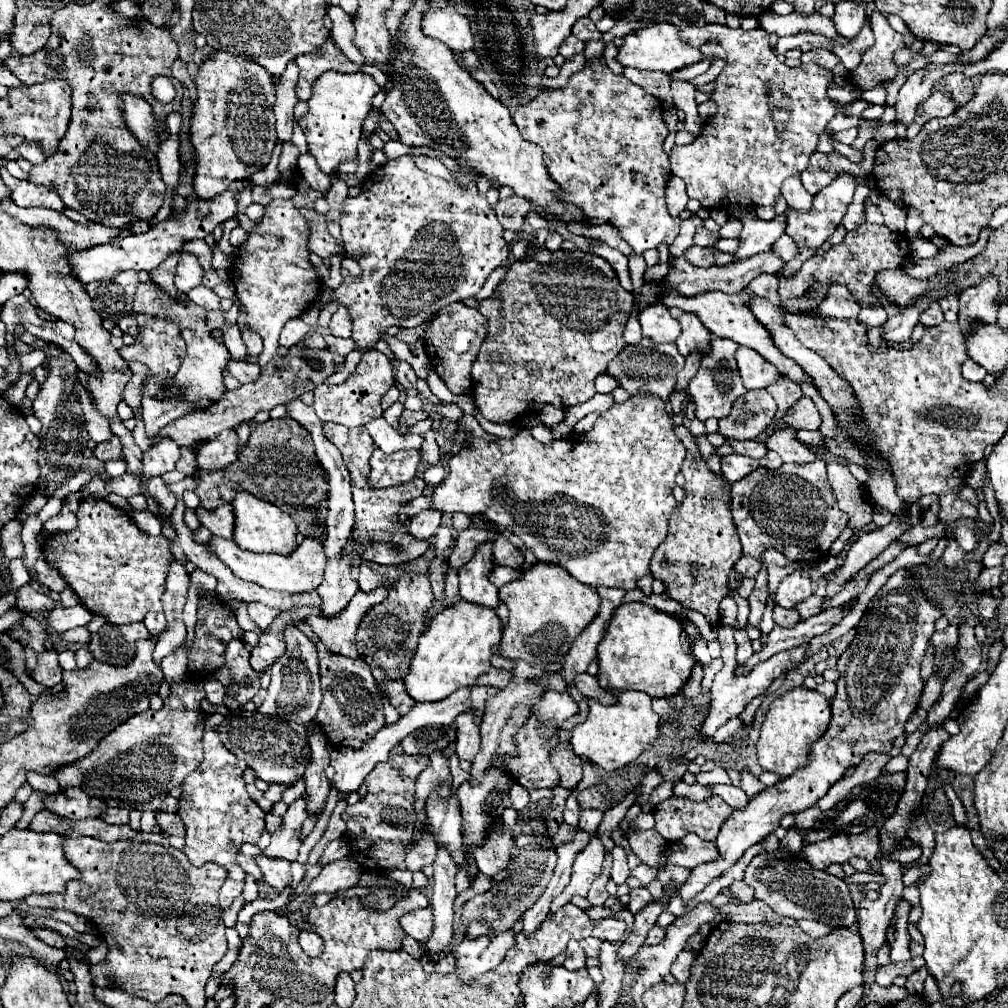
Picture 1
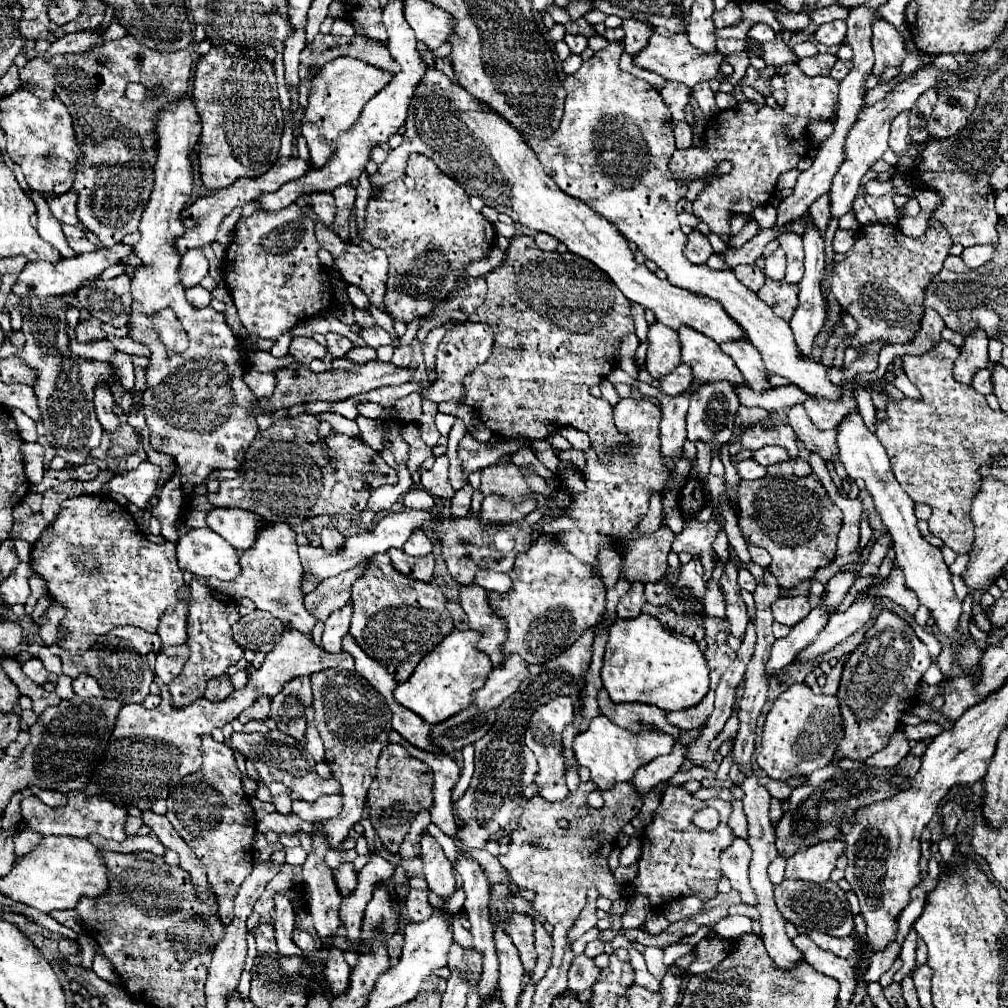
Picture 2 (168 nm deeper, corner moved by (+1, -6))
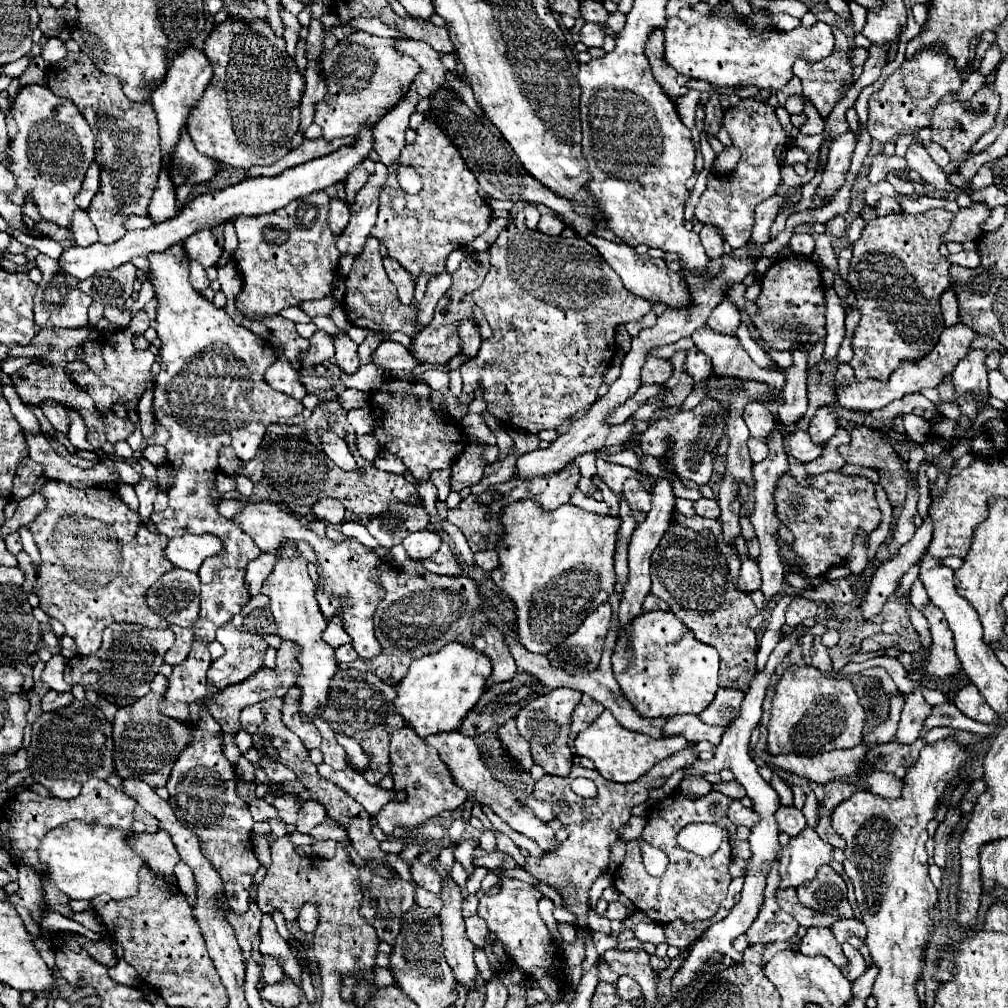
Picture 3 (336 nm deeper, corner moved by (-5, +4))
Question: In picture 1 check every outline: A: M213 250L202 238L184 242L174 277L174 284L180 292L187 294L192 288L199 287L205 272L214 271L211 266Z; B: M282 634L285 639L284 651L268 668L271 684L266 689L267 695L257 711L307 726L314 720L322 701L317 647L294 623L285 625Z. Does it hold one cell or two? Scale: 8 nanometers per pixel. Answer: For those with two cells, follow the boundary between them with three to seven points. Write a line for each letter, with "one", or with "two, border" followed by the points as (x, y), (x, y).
A: two, border (181, 252), (191, 253), (204, 272)
B: one

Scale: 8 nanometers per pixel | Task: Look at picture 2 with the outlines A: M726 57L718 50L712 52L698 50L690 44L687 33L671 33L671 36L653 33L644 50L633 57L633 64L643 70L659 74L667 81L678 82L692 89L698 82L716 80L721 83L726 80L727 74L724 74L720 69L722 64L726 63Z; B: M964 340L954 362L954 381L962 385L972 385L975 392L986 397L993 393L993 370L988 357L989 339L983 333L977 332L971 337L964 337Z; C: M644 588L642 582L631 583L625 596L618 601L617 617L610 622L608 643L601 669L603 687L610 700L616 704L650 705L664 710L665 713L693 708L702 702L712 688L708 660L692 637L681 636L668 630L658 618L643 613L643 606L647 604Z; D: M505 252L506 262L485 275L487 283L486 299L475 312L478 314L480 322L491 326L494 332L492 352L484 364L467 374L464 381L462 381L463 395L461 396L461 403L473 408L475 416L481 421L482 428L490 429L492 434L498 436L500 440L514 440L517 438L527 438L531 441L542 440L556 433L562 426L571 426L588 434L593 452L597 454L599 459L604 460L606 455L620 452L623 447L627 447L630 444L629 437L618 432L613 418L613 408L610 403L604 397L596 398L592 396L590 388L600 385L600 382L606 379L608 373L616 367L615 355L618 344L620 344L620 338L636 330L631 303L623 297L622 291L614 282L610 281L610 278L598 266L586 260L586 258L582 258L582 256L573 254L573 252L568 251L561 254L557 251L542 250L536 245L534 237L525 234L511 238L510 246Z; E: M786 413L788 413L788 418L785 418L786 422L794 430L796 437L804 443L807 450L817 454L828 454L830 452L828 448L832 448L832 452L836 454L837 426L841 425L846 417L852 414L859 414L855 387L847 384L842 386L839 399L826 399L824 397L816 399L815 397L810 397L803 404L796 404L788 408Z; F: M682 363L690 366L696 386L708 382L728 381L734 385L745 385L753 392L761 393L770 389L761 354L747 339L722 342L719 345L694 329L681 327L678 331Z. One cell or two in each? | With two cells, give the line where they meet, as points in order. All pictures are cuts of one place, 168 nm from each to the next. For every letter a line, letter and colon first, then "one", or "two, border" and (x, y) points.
A: one
B: two, border (990, 367), (980, 369), (973, 376), (971, 384)
C: two, border (643, 613), (630, 618), (616, 618)
D: one
E: two, border (803, 404), (805, 412), (818, 427), (821, 429), (836, 428)
F: two, border (719, 344), (719, 348), (731, 359), (742, 374), (745, 384)

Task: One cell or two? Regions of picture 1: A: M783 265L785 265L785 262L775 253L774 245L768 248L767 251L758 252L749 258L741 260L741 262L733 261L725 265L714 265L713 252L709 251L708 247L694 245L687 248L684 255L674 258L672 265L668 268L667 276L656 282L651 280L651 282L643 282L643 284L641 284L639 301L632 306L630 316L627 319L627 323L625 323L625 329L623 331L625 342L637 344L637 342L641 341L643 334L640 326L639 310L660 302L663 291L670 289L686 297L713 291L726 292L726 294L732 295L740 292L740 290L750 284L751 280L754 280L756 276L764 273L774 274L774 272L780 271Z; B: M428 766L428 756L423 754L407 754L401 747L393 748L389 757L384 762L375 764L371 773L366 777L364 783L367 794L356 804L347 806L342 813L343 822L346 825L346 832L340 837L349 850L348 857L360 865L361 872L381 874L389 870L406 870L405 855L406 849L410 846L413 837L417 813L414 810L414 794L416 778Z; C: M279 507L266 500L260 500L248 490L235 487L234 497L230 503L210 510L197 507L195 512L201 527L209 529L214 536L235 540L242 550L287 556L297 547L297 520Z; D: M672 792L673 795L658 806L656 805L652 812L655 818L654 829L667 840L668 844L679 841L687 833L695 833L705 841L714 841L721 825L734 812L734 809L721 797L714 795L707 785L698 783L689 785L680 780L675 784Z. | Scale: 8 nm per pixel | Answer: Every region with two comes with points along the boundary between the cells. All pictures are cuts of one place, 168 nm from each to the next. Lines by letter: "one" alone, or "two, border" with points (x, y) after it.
A: two, border (684, 255), (693, 265), (699, 267), (714, 265)
B: one
C: two, border (230, 503), (233, 515), (232, 538)
D: two, border (714, 795), (707, 796), (699, 801), (682, 796), (672, 796)

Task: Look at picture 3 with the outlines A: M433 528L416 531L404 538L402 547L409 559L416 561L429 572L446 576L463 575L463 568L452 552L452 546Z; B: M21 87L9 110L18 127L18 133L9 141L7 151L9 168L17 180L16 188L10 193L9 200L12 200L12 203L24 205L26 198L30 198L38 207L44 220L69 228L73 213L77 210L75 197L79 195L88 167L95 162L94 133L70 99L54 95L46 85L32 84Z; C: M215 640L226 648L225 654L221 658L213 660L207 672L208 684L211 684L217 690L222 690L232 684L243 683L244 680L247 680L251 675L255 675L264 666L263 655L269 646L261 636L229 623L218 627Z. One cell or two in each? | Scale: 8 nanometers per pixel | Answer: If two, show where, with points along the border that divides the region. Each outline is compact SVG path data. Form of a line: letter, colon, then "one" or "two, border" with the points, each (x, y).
A: two, border (444, 540), (429, 558), (418, 562)
B: one
C: one

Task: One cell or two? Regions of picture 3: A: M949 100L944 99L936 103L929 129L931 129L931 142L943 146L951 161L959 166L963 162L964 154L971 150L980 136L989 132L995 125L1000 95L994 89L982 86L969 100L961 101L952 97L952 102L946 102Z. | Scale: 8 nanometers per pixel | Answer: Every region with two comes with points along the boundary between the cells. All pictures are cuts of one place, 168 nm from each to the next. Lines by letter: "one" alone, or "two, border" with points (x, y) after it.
A: one

